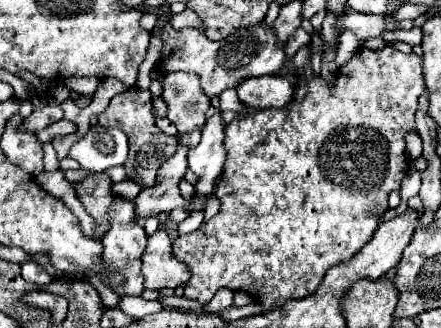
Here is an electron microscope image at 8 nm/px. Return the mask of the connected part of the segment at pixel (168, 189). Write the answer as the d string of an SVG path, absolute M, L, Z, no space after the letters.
M179 145L177 153L163 161L161 171L159 171L159 185L155 189L143 189L135 197L135 217L147 219L159 213L169 213L171 209L177 207L187 207L189 211L201 211L203 209L203 199L193 195L191 201L183 199L179 193L179 181L183 179L187 171L187 147Z

